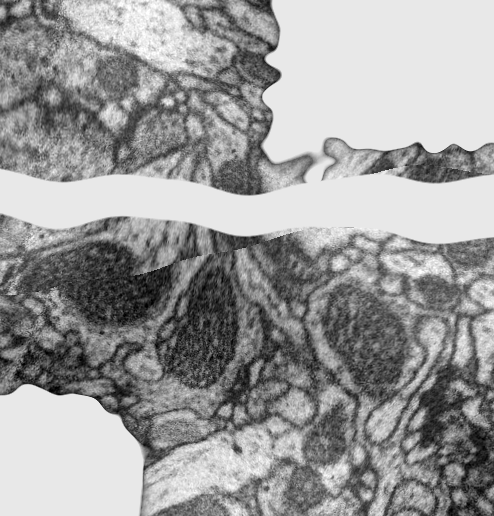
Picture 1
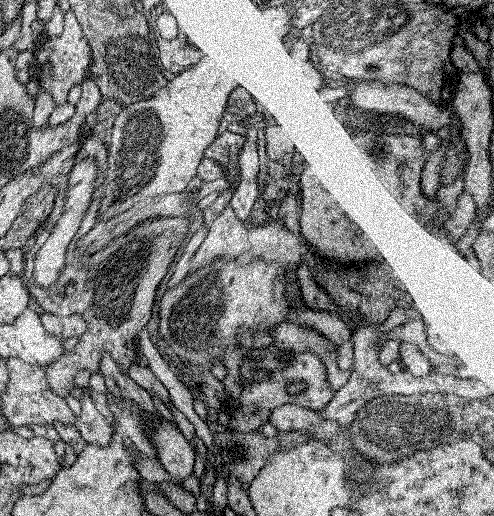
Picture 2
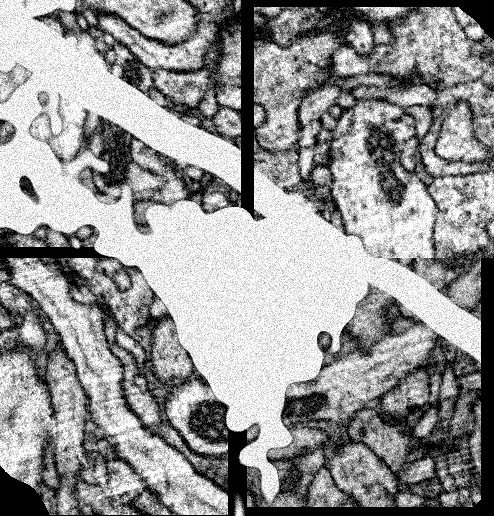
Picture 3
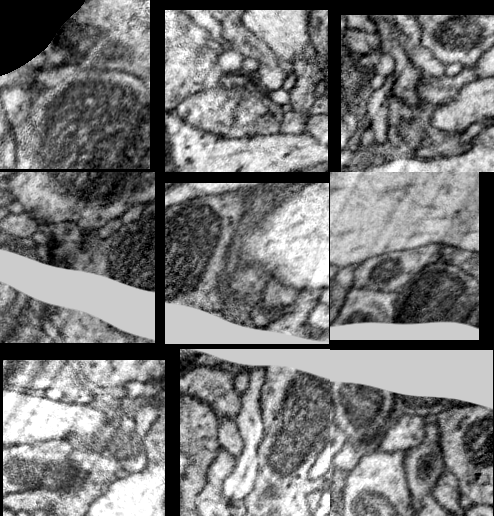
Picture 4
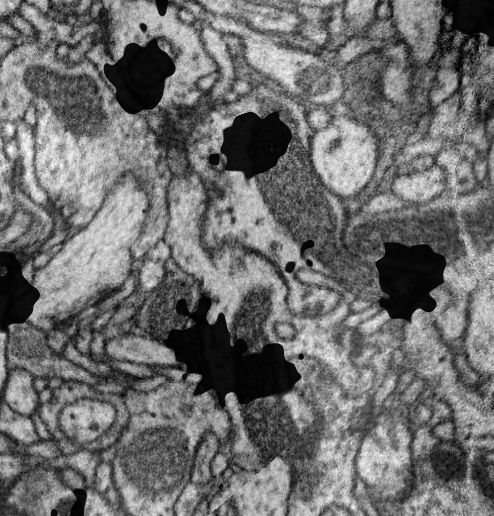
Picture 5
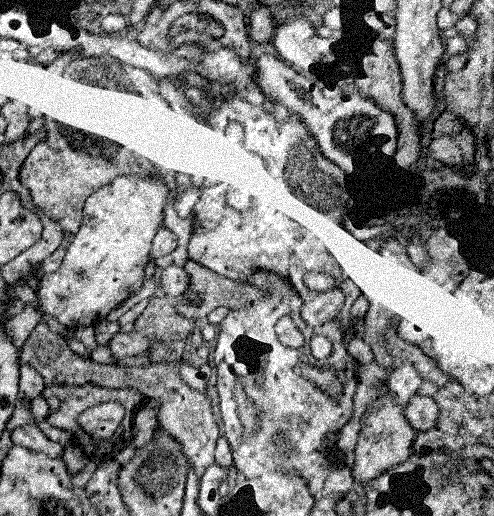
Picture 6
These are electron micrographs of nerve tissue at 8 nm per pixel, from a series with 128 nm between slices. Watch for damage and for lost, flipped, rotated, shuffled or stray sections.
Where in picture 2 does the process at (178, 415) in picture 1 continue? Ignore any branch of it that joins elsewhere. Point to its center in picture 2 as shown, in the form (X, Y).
(241, 105)

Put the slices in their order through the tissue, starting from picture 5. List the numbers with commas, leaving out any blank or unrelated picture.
5, 6, 3, 2, 1, 4

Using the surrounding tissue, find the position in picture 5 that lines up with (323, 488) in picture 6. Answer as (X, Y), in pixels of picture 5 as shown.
(332, 463)

